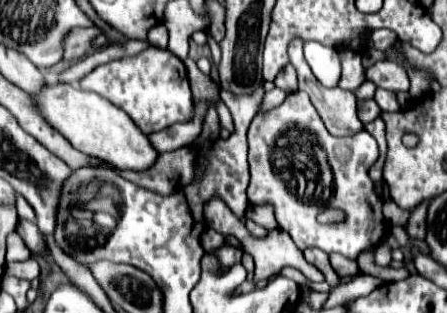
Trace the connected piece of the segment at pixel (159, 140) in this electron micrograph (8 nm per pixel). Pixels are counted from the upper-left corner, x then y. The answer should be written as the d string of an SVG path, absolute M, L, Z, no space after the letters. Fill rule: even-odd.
M198 101L196 103L196 115L192 117L192 121L172 125L170 129L164 129L160 133L150 135L150 143L154 143L154 147L160 153L174 151L174 149L180 149L180 147L190 147L198 139L198 135L202 131L202 121L204 121L206 109L208 109L208 103Z

